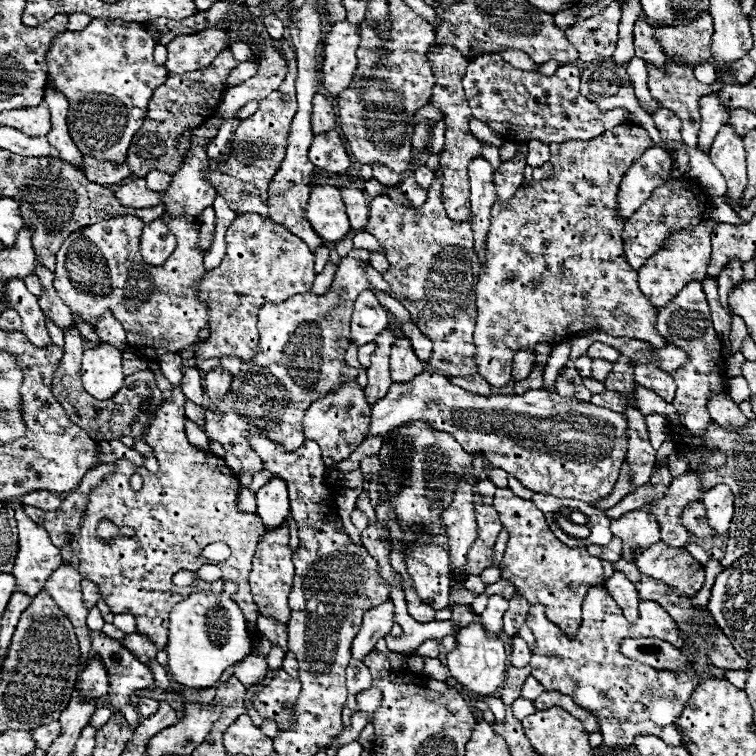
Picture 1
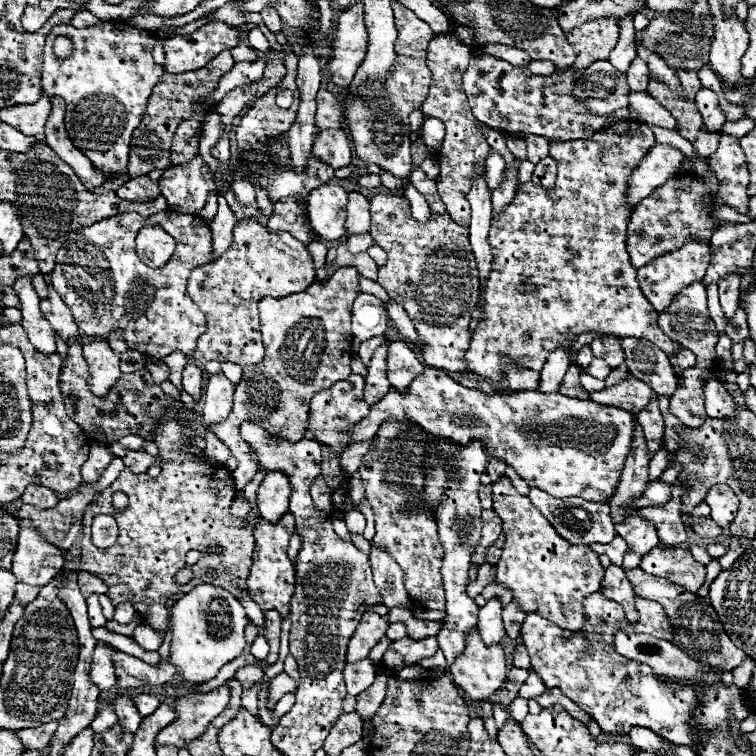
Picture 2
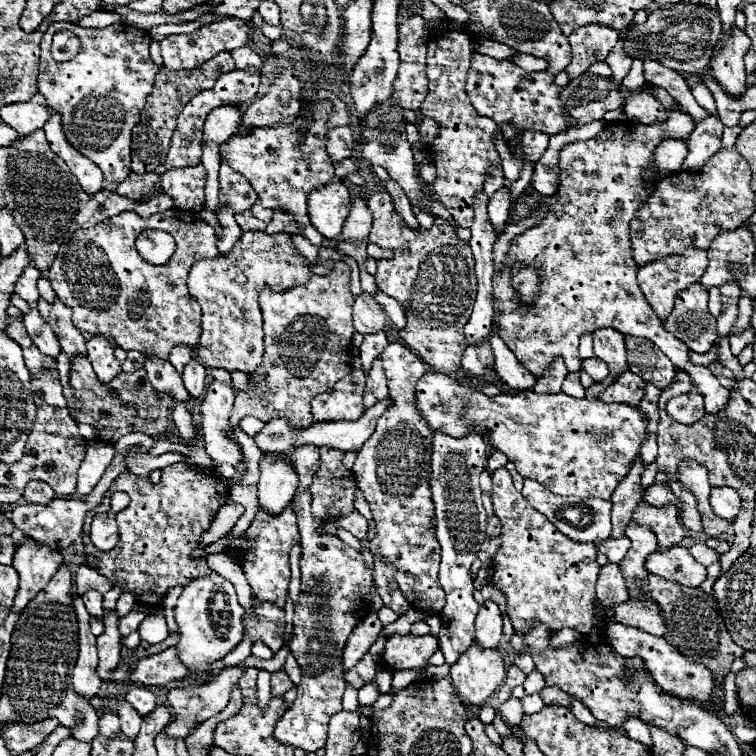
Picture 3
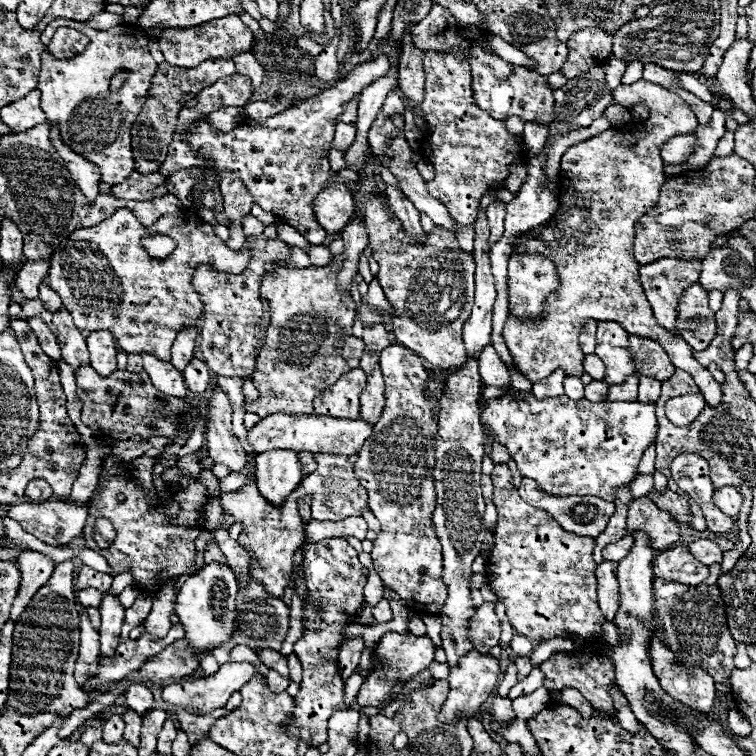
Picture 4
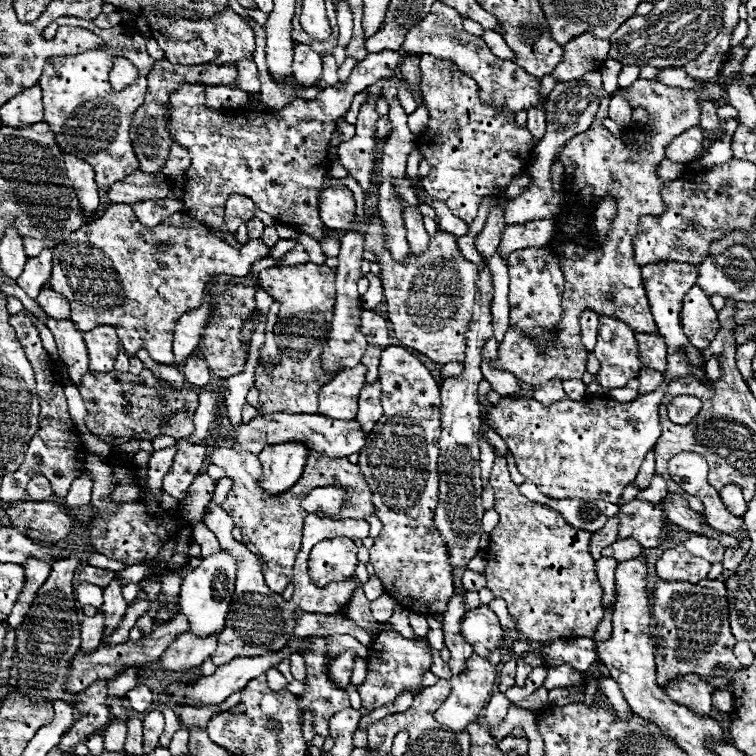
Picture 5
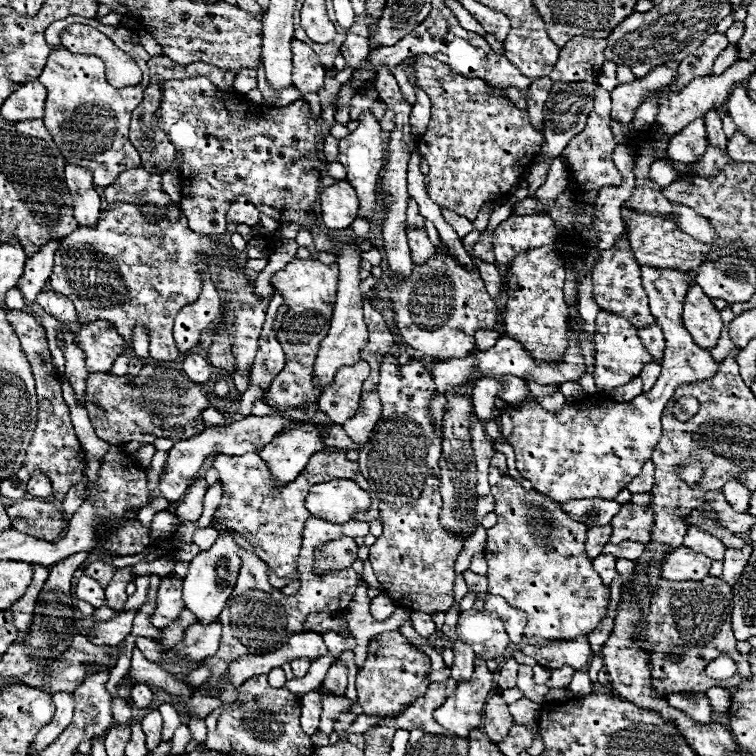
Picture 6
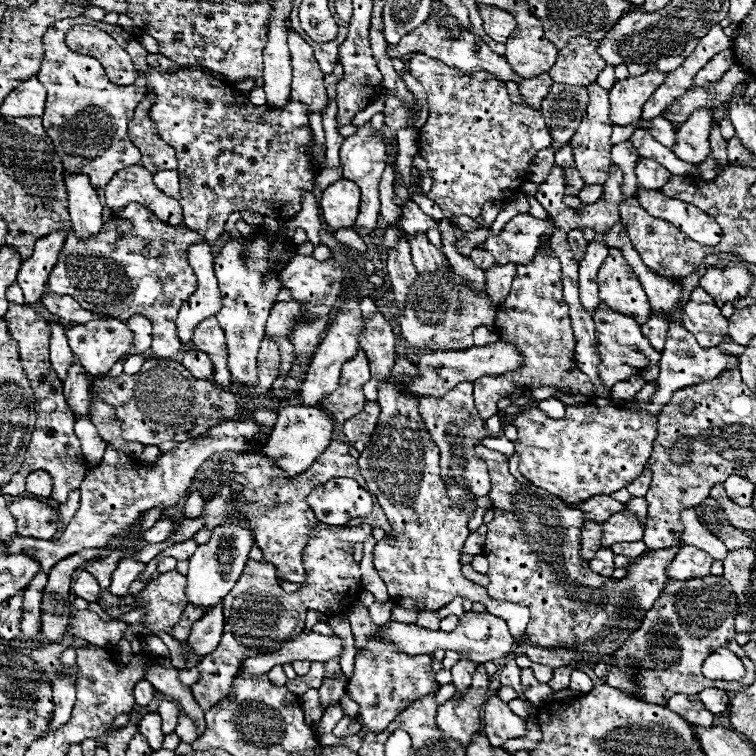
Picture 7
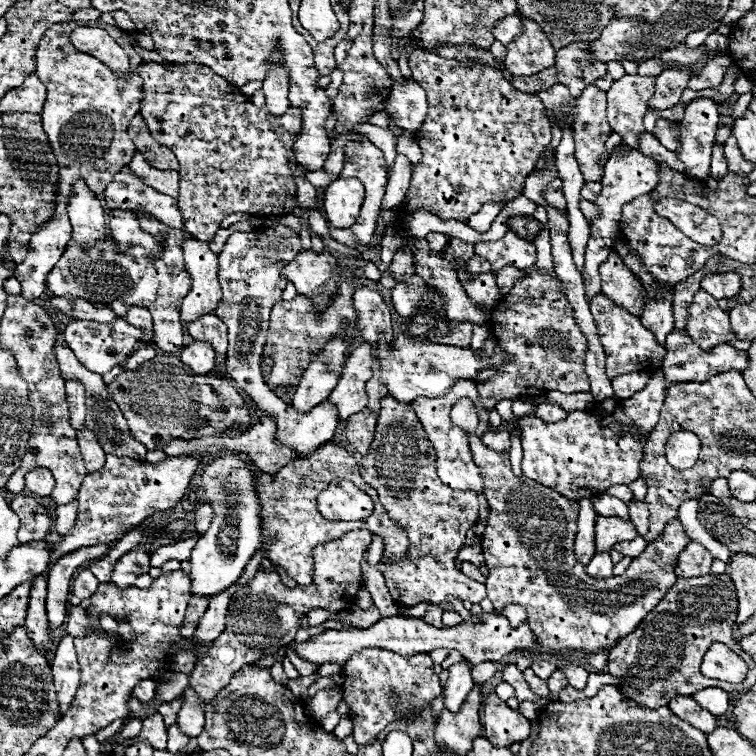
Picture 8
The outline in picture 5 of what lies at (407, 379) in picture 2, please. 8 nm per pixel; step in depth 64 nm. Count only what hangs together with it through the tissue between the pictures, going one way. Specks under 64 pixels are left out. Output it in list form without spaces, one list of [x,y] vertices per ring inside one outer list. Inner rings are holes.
[[[388,346],[386,350],[382,350],[382,358],[380,358],[380,382],[382,382],[382,406],[384,406],[384,414],[380,418],[380,422],[372,428],[372,432],[366,436],[366,446],[360,450],[360,474],[366,478],[366,484],[370,486],[372,492],[372,502],[374,502],[374,514],[380,518],[382,522],[382,532],[380,536],[374,540],[374,546],[370,548],[370,564],[374,566],[374,574],[382,580],[386,594],[390,594],[402,608],[406,608],[408,612],[416,612],[416,614],[442,614],[448,606],[448,600],[452,596],[452,576],[450,576],[450,564],[448,564],[448,550],[442,542],[440,532],[434,528],[434,510],[438,504],[438,474],[436,474],[436,460],[438,460],[438,434],[440,434],[440,386],[438,382],[430,376],[430,370],[404,346]]]

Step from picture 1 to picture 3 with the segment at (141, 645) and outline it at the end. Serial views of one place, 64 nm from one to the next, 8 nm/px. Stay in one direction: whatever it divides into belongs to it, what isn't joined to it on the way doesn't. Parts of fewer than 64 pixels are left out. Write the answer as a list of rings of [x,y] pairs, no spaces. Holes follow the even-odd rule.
[[[164,608],[154,610],[150,616],[144,618],[144,622],[138,626],[138,634],[144,642],[148,644],[158,644],[168,638],[168,628],[166,628],[166,618],[164,618]]]

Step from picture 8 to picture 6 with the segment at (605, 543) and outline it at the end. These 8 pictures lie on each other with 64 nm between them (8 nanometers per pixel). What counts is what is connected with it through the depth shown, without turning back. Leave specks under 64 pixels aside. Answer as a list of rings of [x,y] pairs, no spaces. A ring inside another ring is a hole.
[[[624,488],[616,496],[616,502],[620,502],[624,506],[612,518],[610,542],[632,540],[632,542],[640,542],[640,544],[650,544],[650,534],[652,534],[650,526],[654,526],[654,510],[650,510],[648,506],[636,506],[630,500],[632,500],[632,494],[628,488]]]

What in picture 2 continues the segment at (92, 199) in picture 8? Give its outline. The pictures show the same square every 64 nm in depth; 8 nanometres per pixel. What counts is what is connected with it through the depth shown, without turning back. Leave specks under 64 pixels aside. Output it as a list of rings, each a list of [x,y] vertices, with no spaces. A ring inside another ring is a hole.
[[[50,98],[52,104],[52,114],[46,122],[46,134],[44,140],[48,142],[48,146],[70,166],[74,168],[74,172],[80,176],[80,180],[88,186],[100,186],[104,184],[104,178],[92,168],[92,162],[70,142],[66,128],[64,128],[64,110],[66,104],[62,102],[62,98]]]

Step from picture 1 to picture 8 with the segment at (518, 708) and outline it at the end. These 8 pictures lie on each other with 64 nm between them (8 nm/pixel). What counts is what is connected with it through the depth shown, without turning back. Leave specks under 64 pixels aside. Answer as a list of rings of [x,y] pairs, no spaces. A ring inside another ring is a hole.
[[[488,694],[484,702],[484,734],[494,746],[510,746],[528,738],[530,722],[520,712],[508,708],[496,694]]]

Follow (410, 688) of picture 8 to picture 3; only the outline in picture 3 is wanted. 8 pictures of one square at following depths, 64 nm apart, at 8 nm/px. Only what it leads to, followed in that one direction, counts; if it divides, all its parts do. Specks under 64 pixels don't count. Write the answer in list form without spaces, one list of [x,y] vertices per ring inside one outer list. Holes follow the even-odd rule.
[[[390,636],[382,654],[380,666],[386,668],[386,662],[392,672],[424,668],[428,658],[438,650],[438,640],[434,636]],[[366,684],[362,690],[358,690],[358,700],[362,706],[372,706],[378,698],[378,690],[374,684]]]

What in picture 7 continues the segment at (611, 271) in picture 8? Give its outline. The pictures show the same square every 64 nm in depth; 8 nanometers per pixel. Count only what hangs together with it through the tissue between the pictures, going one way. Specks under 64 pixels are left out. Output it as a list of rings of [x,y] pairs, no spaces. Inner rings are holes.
[[[618,248],[608,250],[606,262],[598,270],[598,290],[600,302],[606,302],[606,306],[620,314],[632,316],[638,324],[646,322],[652,314],[638,276]]]

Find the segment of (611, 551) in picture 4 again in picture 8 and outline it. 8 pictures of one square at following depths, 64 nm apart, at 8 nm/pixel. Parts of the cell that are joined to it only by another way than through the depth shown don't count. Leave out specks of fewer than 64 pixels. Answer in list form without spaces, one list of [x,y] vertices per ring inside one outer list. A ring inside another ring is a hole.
[[[636,536],[634,540],[630,540],[630,542],[620,542],[618,546],[614,546],[614,550],[618,550],[620,554],[624,554],[624,556],[630,556],[630,558],[636,558],[638,554],[642,554],[642,550],[646,548],[646,540],[642,538],[642,536]]]

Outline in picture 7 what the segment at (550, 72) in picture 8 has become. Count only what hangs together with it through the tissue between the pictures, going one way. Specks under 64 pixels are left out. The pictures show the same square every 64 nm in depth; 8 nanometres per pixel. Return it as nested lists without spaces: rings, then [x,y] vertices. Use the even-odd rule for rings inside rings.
[[[540,74],[538,78],[524,78],[518,84],[524,102],[528,106],[534,106],[534,110],[540,110],[540,104],[544,100],[544,96],[548,94],[550,86],[552,86],[552,78],[548,74]]]

